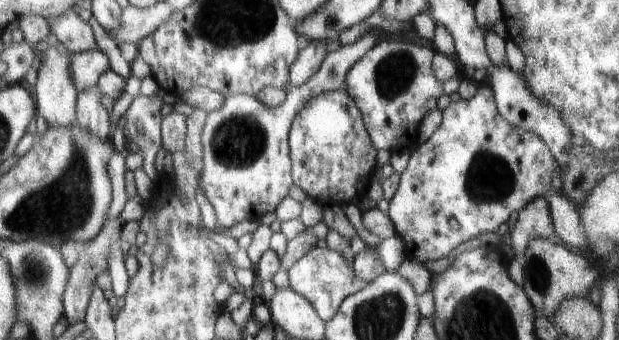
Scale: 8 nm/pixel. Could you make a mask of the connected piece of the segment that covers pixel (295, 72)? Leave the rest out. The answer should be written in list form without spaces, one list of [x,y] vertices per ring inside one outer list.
[[[305,41],[302,52],[290,69],[291,87],[302,87],[319,70],[327,54],[325,45],[323,47],[325,42],[327,41]]]

